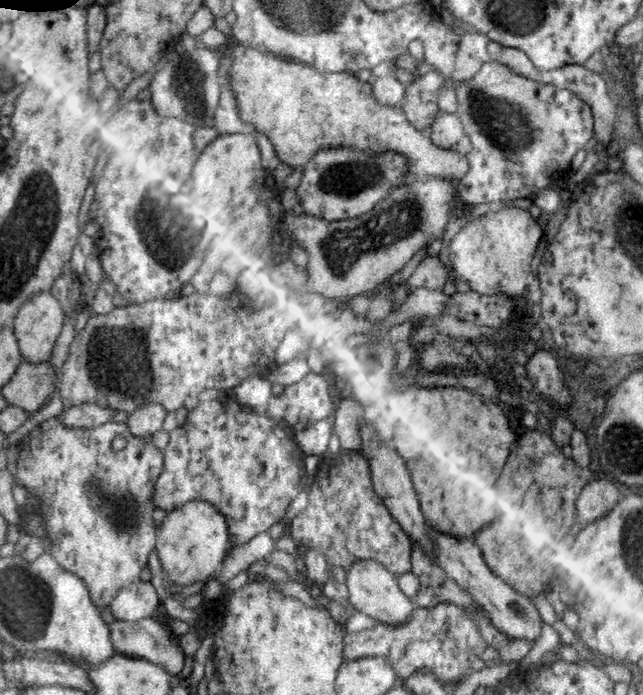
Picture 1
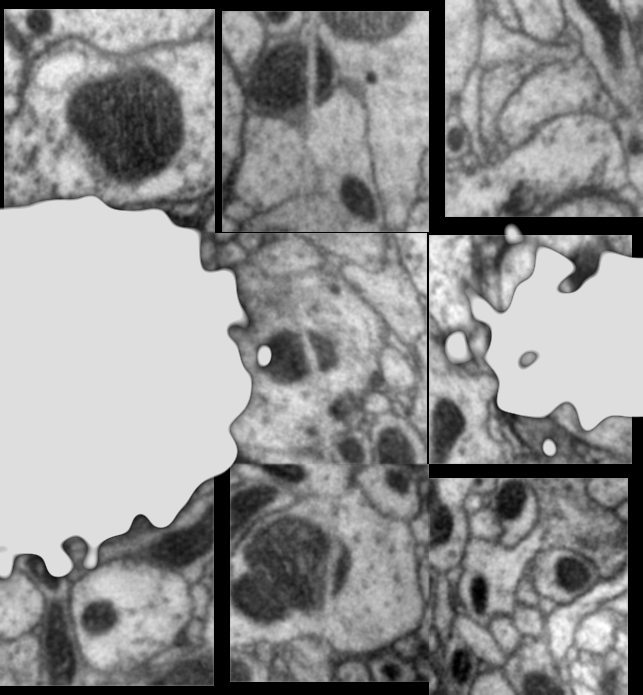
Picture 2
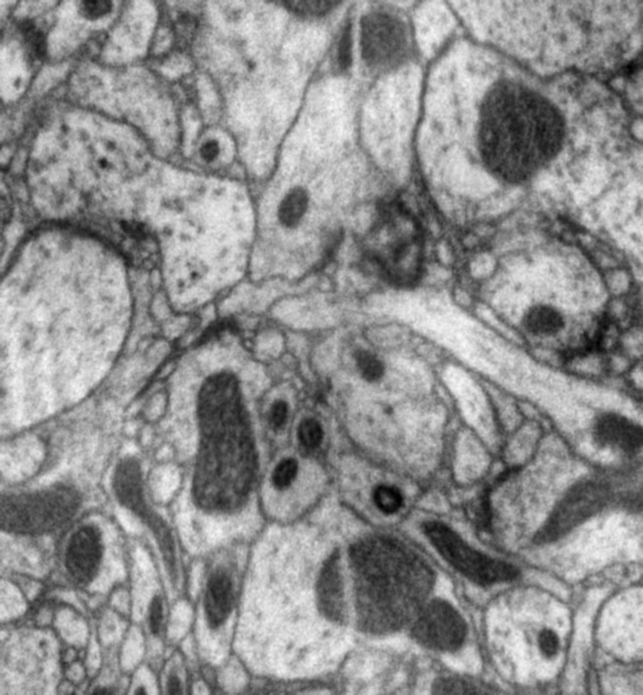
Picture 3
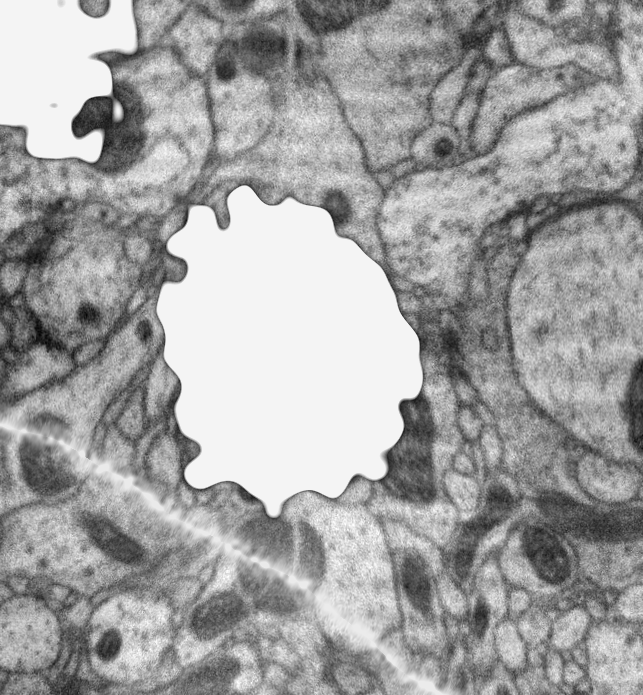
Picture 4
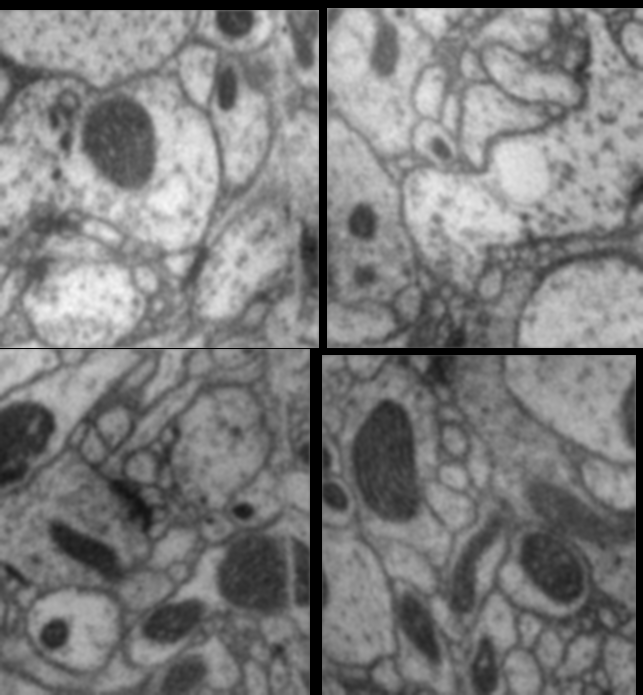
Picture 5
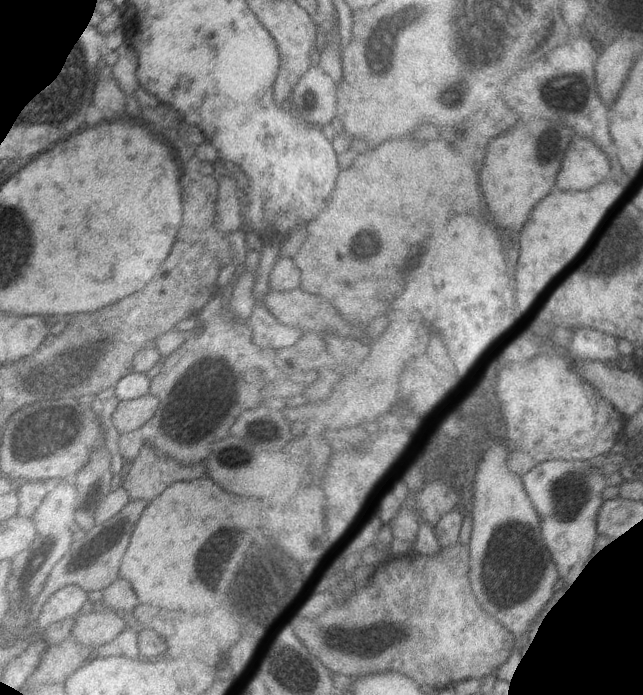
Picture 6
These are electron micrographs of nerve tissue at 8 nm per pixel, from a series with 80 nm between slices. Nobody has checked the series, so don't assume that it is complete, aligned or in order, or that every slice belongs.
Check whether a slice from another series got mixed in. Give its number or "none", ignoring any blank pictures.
1

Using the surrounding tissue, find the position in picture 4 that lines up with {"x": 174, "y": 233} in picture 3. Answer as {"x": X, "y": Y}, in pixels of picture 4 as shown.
{"x": 474, "y": 219}

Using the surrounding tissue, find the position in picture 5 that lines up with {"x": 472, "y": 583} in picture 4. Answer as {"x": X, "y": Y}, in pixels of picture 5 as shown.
{"x": 474, "y": 607}

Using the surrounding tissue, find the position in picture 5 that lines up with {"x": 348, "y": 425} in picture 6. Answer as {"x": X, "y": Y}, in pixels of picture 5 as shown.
{"x": 267, "y": 412}

